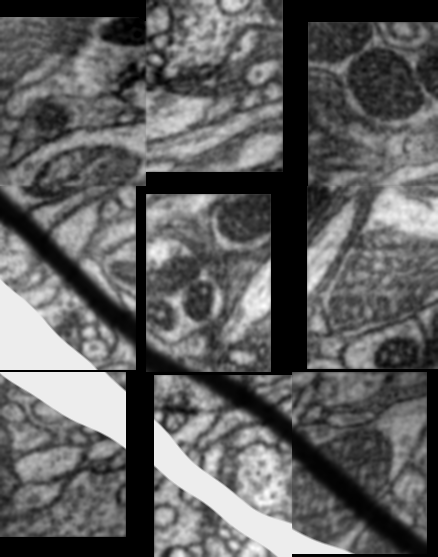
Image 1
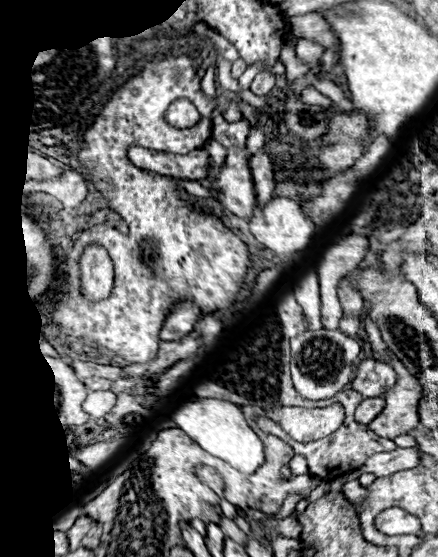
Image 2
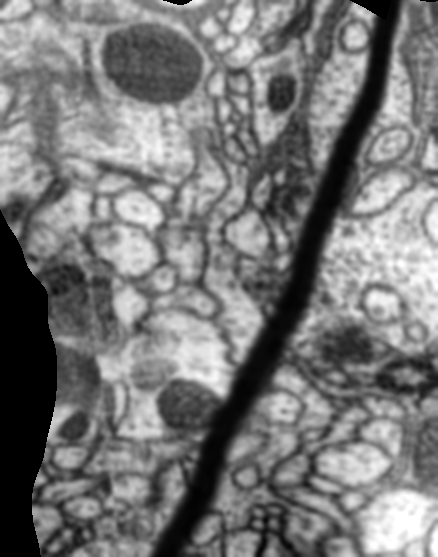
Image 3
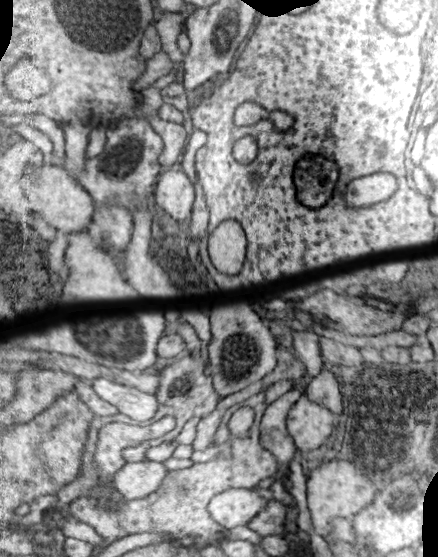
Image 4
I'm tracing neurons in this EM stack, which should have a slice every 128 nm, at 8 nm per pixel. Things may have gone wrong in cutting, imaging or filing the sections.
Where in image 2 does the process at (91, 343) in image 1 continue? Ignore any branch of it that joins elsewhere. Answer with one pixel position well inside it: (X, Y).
(320, 366)

